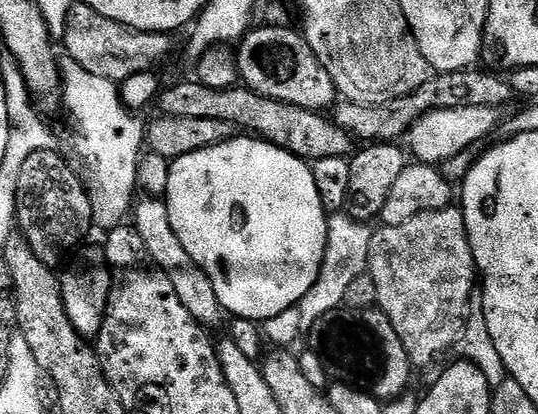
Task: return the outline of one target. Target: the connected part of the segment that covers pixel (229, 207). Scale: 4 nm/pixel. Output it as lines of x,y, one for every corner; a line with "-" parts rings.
234,136
225,142
208,146
197,152
191,152
187,156
172,159
163,201
169,213
171,228
175,228
175,236
179,236
179,240
183,243
183,248
187,248
191,260
195,260
195,264
199,264
199,268
203,268
203,272
207,272
211,285
215,287
215,296
219,300
222,311
233,318
246,318
252,322
264,324
281,312
296,307
315,284
327,248
330,215
321,199
321,190
317,187
313,167
306,159
297,158
284,146
274,146
273,143
256,136
243,137
247,138

